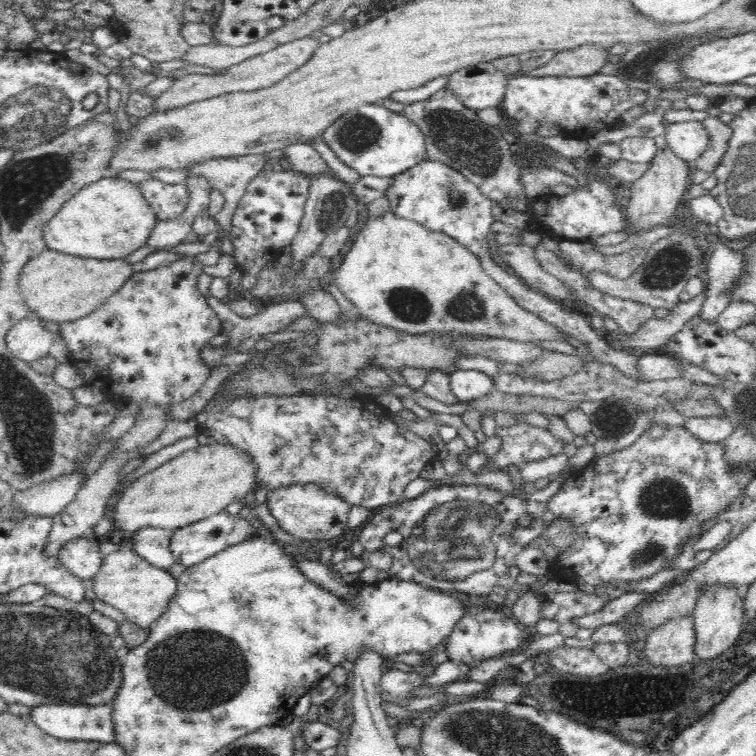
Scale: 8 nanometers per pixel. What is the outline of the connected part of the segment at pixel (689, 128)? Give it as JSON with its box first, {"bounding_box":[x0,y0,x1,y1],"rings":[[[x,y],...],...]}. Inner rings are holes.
{"bounding_box":[665,121,710,163],"rings":[[[700,121],[670,123],[665,126],[667,146],[686,163],[696,161],[708,148],[710,133]]]}

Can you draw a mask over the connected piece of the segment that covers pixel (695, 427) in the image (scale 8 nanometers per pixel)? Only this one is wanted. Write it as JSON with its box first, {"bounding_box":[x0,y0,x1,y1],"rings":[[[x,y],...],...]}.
{"bounding_box":[685,417,733,443],"rings":[[[694,417],[687,419],[685,428],[690,435],[704,443],[723,443],[733,434],[733,427],[726,417]]]}

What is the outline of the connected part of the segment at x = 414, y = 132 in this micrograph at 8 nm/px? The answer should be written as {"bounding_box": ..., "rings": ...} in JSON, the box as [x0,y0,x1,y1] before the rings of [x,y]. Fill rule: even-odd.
{"bounding_box":[321,104,427,177],"rings":[[[363,104],[337,118],[321,134],[337,158],[360,176],[393,177],[427,161],[425,136],[417,124],[382,104]]]}

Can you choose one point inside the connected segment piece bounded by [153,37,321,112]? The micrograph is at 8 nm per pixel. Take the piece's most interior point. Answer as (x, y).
(262, 71)

